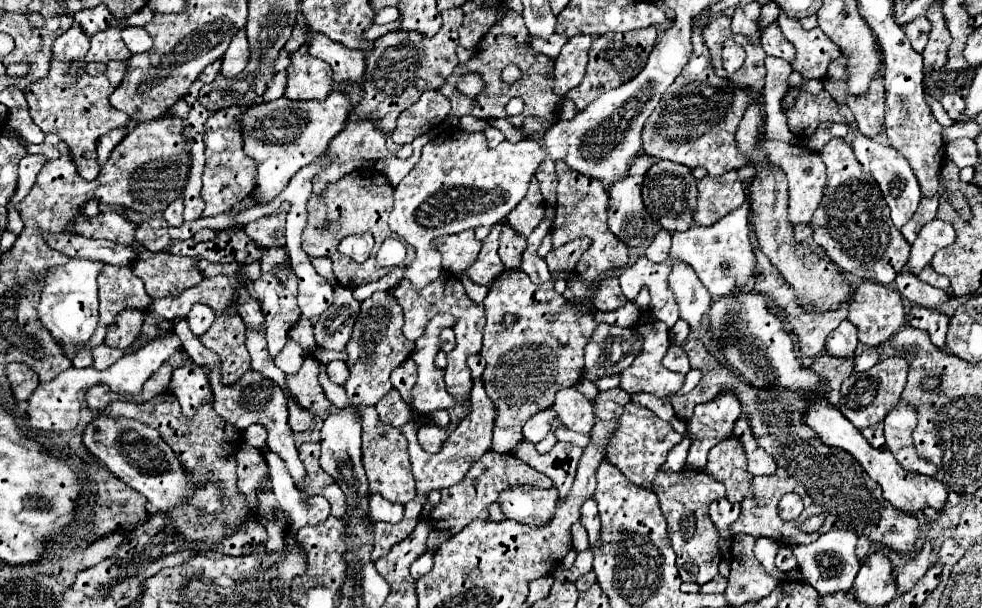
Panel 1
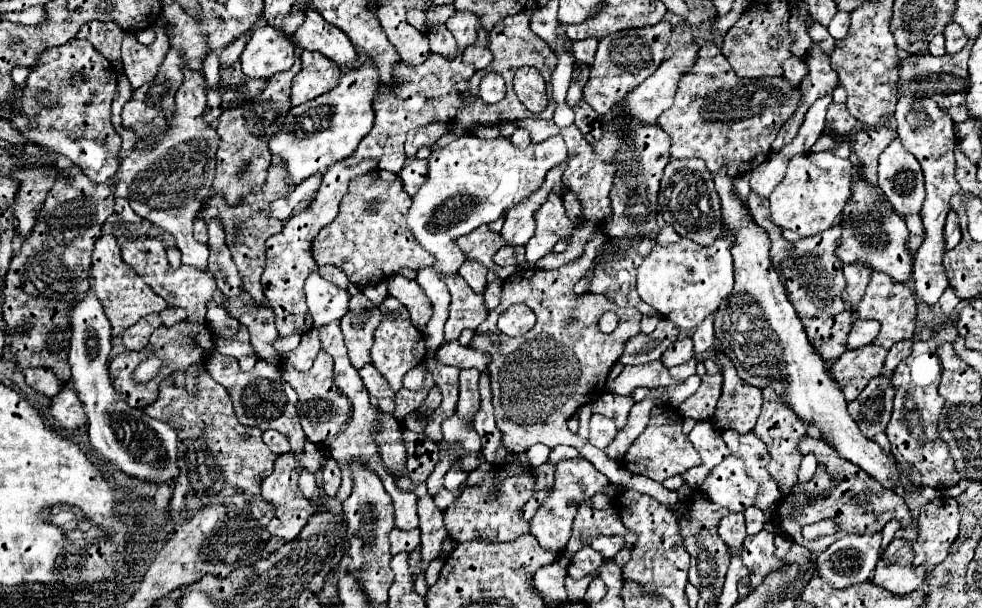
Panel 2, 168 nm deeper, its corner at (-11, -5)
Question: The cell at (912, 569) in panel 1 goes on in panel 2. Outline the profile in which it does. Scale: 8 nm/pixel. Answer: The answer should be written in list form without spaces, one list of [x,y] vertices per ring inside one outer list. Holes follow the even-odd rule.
[[[938,496],[926,502],[920,508],[918,516],[918,536],[914,540],[914,566],[926,566],[930,572],[936,564],[940,564],[958,538],[960,526],[960,510],[958,502],[950,496]]]

